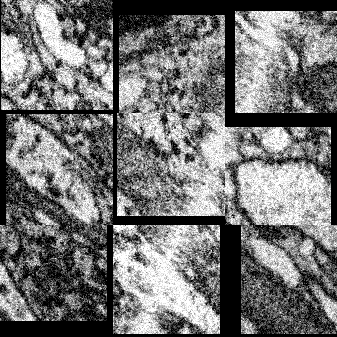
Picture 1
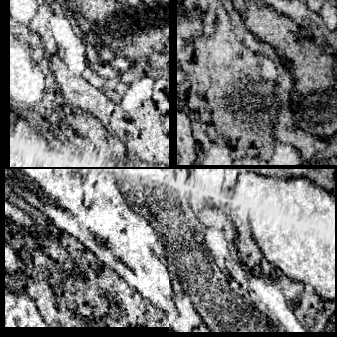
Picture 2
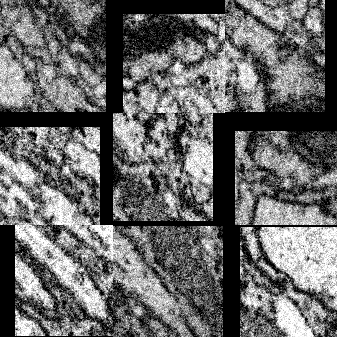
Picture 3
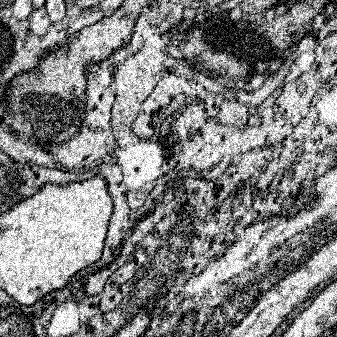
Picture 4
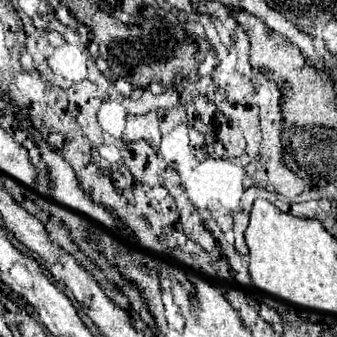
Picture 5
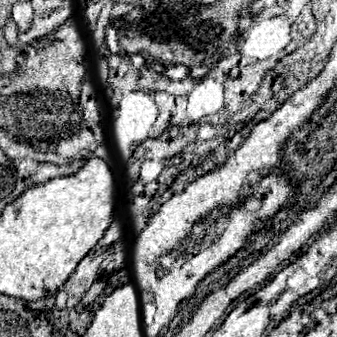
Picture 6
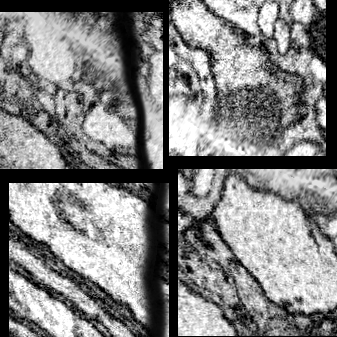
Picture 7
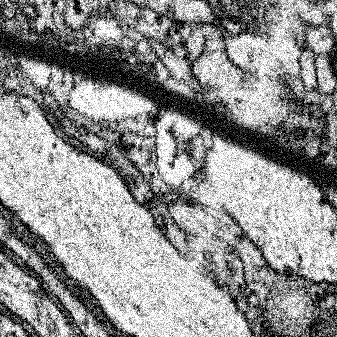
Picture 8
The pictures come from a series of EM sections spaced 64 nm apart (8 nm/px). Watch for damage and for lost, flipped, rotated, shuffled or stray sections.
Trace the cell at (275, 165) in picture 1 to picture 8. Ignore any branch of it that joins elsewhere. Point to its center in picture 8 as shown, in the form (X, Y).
(292, 220)

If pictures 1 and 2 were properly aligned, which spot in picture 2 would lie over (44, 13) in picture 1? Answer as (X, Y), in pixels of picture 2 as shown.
(63, 28)

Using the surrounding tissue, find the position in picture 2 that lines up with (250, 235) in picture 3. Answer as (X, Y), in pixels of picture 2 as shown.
(240, 229)

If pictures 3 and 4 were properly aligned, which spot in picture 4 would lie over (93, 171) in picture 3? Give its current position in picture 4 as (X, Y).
(245, 167)

